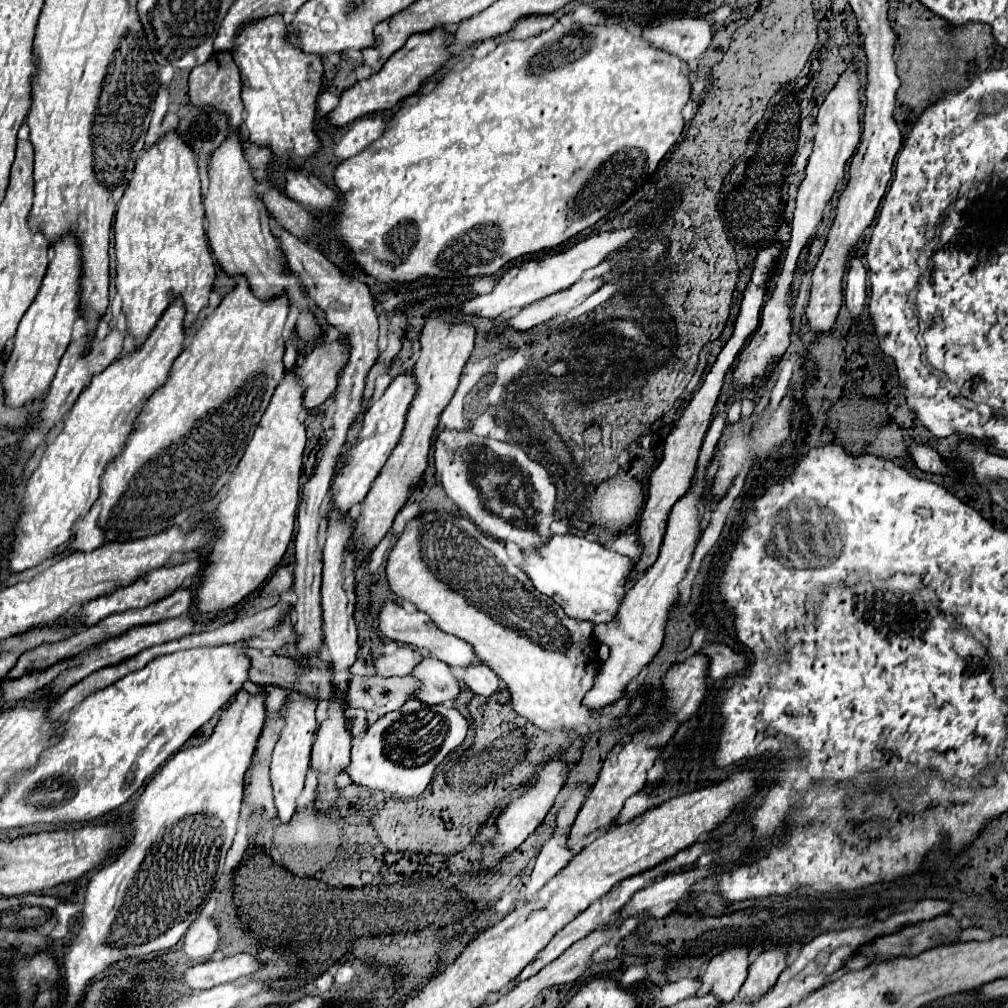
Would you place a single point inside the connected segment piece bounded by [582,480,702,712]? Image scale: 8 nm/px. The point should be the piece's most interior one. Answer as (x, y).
(634, 636)

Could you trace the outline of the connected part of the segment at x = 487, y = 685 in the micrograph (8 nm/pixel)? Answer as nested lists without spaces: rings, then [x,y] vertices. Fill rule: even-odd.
[[[482,664],[466,666],[462,672],[462,680],[478,696],[492,696],[500,684],[498,676],[494,676],[494,672],[490,672],[490,668]]]

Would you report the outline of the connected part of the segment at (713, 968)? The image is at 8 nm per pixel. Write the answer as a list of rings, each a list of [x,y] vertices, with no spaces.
[[[728,948],[722,954],[714,956],[706,968],[706,972],[700,976],[700,988],[696,996],[712,994],[716,996],[718,1004],[728,1004],[738,994],[742,980],[746,978],[748,968],[748,948]]]

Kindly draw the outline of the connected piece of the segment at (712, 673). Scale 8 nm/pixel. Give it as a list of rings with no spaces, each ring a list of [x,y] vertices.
[[[706,642],[700,650],[700,654],[704,654],[708,658],[708,676],[712,680],[722,680],[730,674],[736,674],[736,672],[742,672],[748,664],[746,656],[730,650],[728,646],[724,644],[716,644],[716,642]]]

